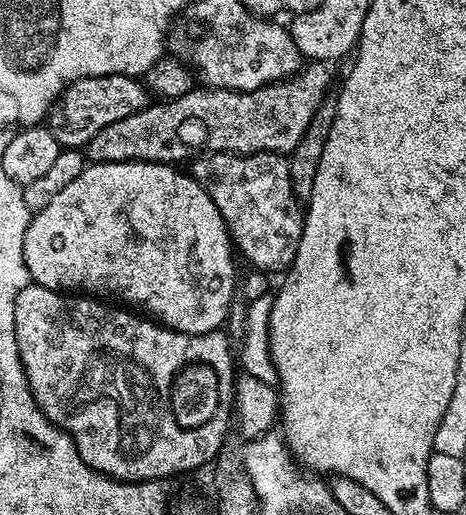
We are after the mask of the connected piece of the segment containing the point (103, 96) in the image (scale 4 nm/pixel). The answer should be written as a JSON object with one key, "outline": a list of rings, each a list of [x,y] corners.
{"outline":[[[107,74],[93,78],[79,78],[70,83],[56,103],[54,103],[46,125],[64,148],[84,148],[91,138],[106,124],[122,120],[149,105],[150,94],[139,77],[127,74]]]}

